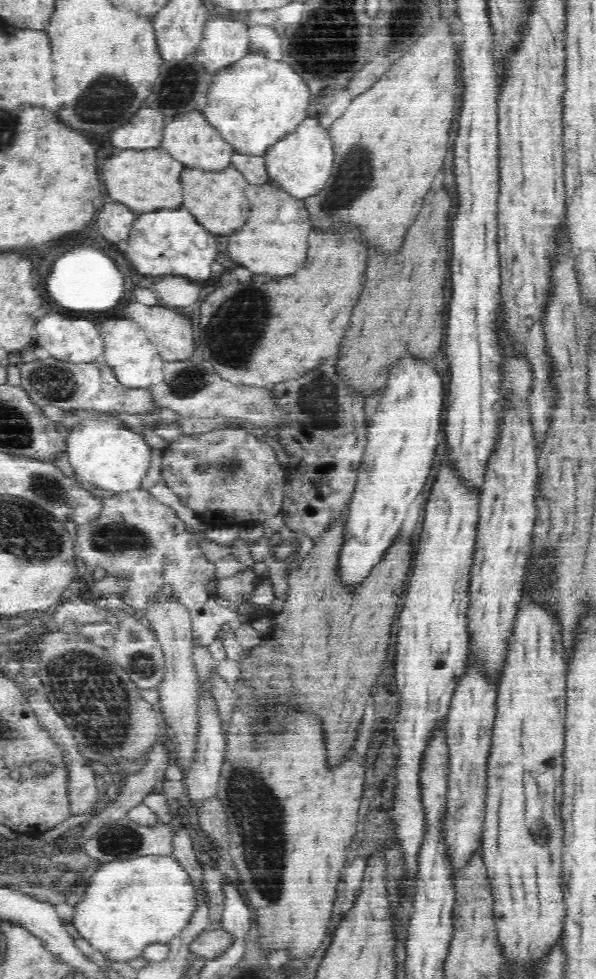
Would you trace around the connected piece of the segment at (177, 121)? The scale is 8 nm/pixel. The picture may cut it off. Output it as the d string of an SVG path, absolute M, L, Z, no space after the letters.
M192 110L188 114L165 117L163 121L161 147L176 160L190 168L222 169L231 164L233 146L224 140L215 126L212 126L201 110Z

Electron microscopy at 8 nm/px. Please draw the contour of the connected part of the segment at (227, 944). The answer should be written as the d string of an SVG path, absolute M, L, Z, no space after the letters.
M219 924L208 928L203 934L197 936L193 940L190 949L191 952L199 954L200 957L215 959L223 955L236 942L237 936L234 936L233 932L229 932L228 928Z

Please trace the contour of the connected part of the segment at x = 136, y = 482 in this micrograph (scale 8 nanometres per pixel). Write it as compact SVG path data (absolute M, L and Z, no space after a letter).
M91 417L75 421L66 436L65 451L74 472L90 485L120 493L140 488L150 466L150 450L143 436L112 417Z

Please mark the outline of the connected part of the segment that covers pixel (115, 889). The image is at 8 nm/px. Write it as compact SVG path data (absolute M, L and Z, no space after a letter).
M158 854L101 862L84 897L74 906L71 924L111 962L130 962L153 944L167 944L186 926L195 910L192 879L172 856Z

